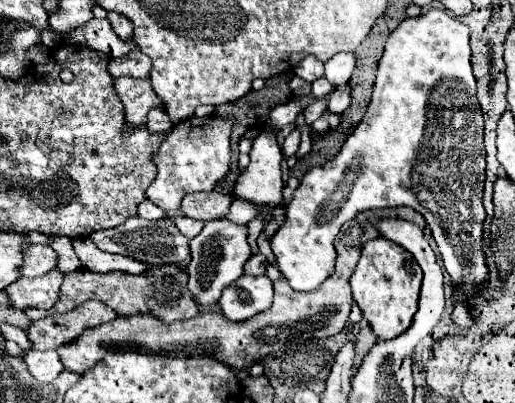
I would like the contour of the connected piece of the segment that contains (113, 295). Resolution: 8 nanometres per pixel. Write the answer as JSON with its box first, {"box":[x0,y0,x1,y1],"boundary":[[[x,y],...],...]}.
{"box":[25,265,199,321],"boundary":[[[157,265],[151,267],[143,275],[131,275],[125,271],[109,271],[109,273],[95,273],[89,269],[77,269],[65,275],[63,285],[59,289],[59,299],[53,305],[53,309],[25,309],[25,315],[29,319],[43,319],[55,313],[63,313],[69,309],[75,309],[77,305],[97,299],[109,305],[117,315],[135,315],[135,313],[153,313],[161,317],[163,321],[175,321],[175,319],[191,319],[199,313],[199,303],[195,301],[193,293],[187,289],[187,277],[189,273],[181,265]]]}

